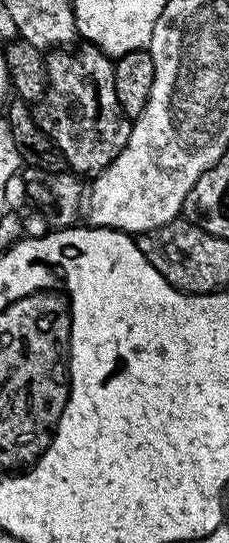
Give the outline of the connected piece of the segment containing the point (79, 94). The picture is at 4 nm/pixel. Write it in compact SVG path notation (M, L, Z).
M82 45L79 51L70 50L74 49L54 49L45 56L46 91L33 108L34 119L40 125L40 129L44 129L48 137L52 137L60 153L64 153L69 170L82 177L93 177L122 152L130 136L132 123L126 118L126 114L118 109L111 56L93 45Z

